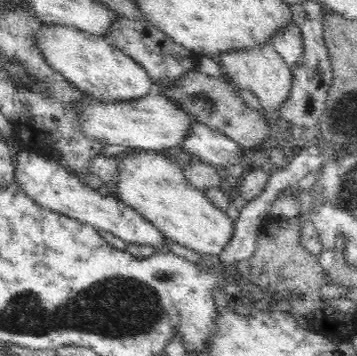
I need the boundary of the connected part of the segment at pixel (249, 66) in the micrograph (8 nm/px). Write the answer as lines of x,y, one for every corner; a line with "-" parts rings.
270,44
250,47
250,49
234,49
216,55
222,63
221,69
226,73
226,78
234,82
237,87
249,89
258,97
262,109
266,114
275,116
281,105
288,99
292,87
292,72
282,56

